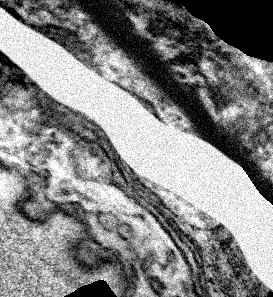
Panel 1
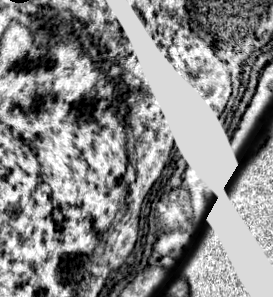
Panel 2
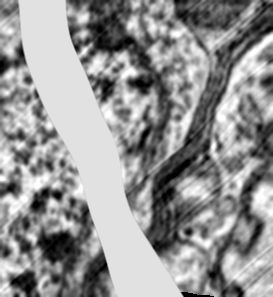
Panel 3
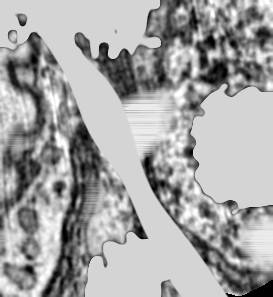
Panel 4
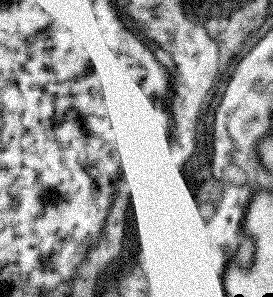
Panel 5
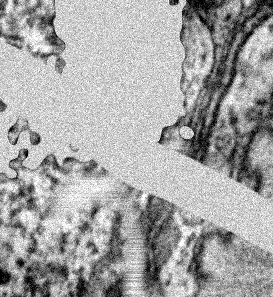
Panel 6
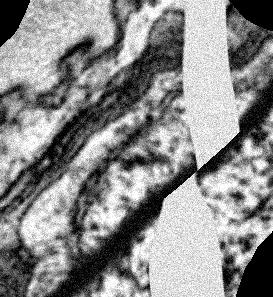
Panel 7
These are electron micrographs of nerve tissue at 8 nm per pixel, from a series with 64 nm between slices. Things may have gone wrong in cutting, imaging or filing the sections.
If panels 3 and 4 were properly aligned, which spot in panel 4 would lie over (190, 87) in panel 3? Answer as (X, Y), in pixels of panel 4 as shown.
(110, 216)

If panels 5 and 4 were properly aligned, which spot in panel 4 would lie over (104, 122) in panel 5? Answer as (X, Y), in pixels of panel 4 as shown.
(172, 170)

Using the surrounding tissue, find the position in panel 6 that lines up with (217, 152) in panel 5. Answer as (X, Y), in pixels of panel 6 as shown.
(208, 141)

